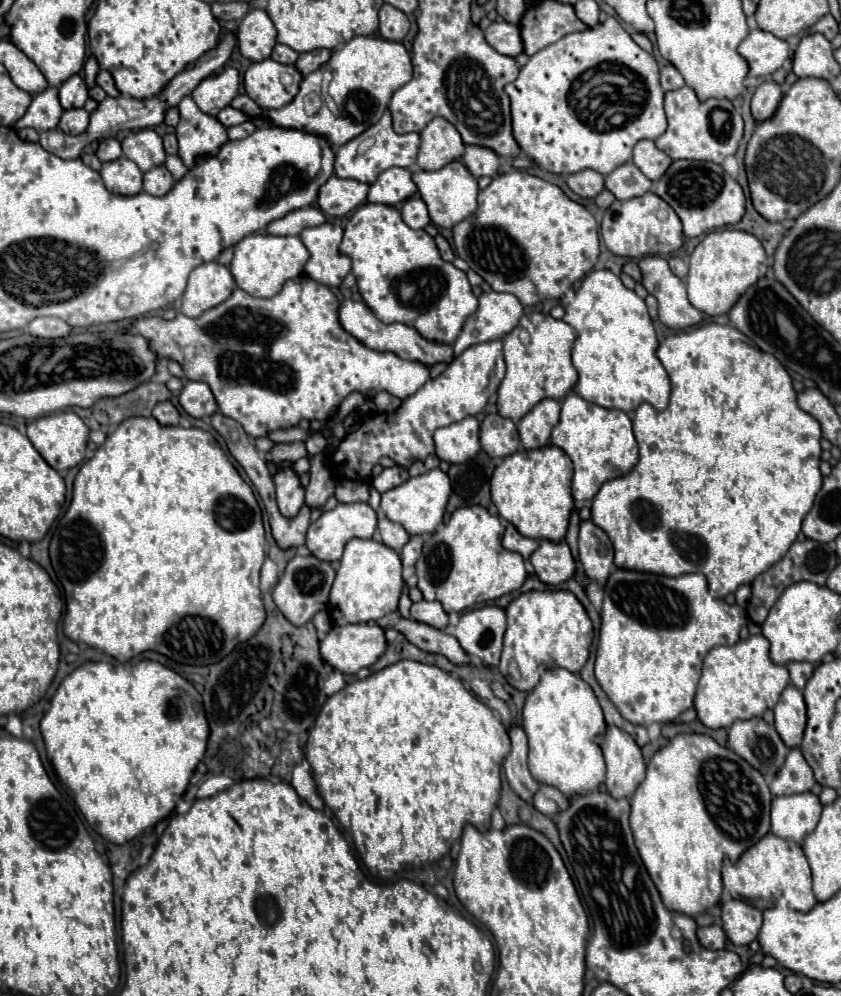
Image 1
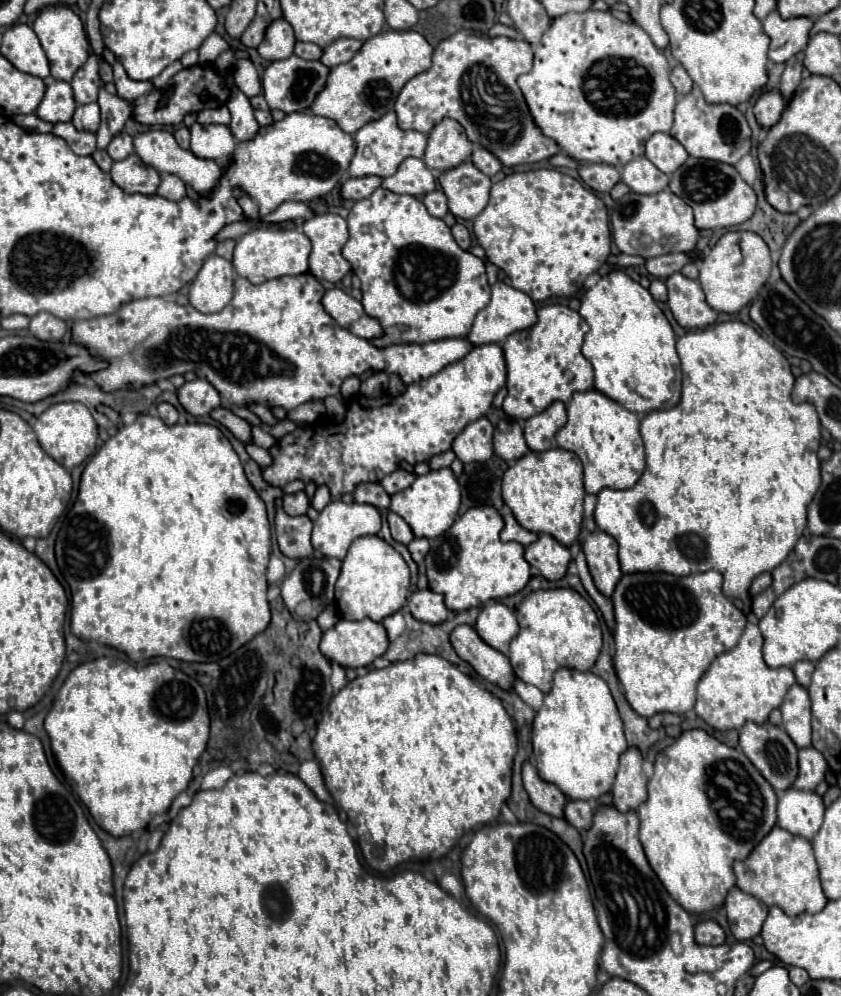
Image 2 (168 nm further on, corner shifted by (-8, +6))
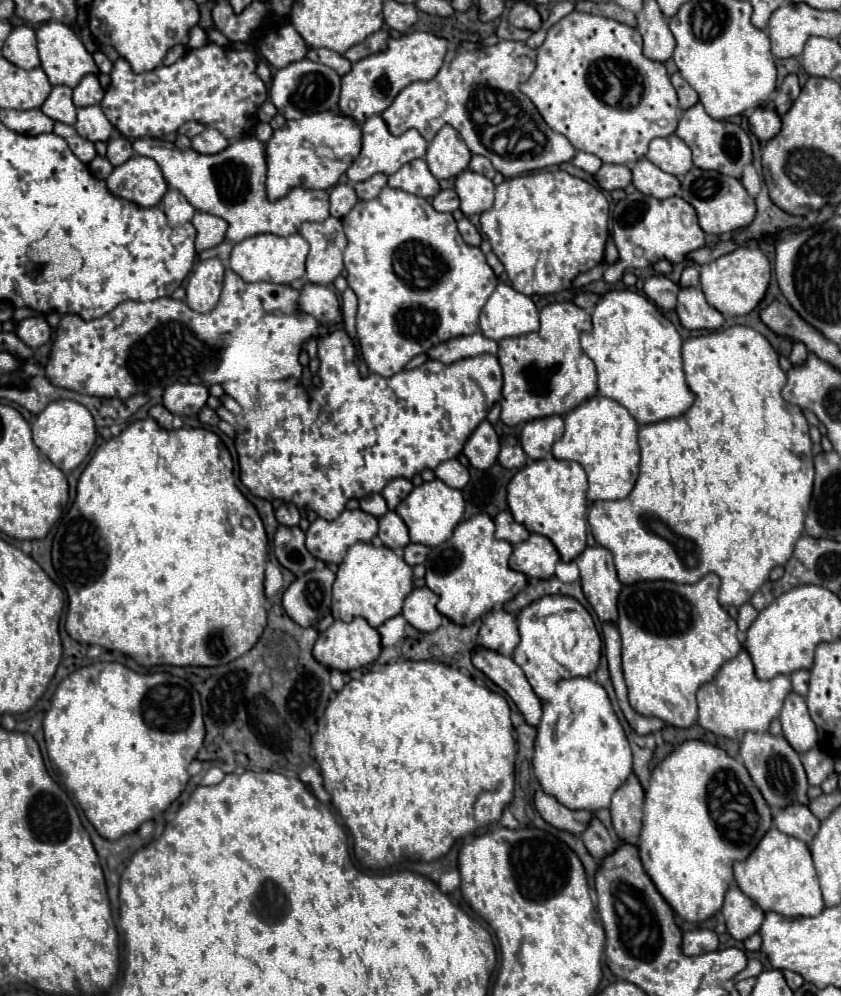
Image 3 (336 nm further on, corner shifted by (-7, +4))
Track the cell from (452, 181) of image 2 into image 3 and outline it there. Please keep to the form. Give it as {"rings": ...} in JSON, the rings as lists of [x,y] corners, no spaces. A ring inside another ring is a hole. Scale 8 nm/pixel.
{"rings":[[[463,170],[455,178],[455,192],[459,196],[459,210],[465,216],[481,214],[493,206],[493,182],[477,172]]]}

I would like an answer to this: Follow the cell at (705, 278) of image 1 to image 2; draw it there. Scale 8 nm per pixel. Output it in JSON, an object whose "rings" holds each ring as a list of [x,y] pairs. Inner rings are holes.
{"rings":[[[726,232],[716,242],[712,252],[700,262],[700,284],[706,294],[706,302],[718,312],[726,314],[740,312],[766,284],[770,268],[772,268],[770,250],[766,250],[766,242],[762,242],[758,234]]]}

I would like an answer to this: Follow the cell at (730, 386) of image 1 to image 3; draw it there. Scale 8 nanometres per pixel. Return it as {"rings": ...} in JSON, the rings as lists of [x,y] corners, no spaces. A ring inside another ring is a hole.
{"rings":[[[731,326],[725,330],[701,334],[695,338],[689,338],[683,342],[683,366],[685,366],[685,378],[689,390],[695,394],[693,406],[677,416],[667,418],[655,424],[645,424],[639,428],[639,446],[641,446],[641,470],[635,488],[631,494],[623,500],[597,500],[589,508],[587,520],[591,524],[591,532],[599,546],[613,552],[615,568],[619,574],[619,580],[623,584],[633,584],[641,580],[671,580],[677,584],[693,584],[703,578],[703,574],[715,572],[721,578],[721,590],[719,590],[719,602],[723,606],[741,606],[751,600],[755,590],[769,578],[769,572],[775,566],[783,566],[791,554],[795,542],[801,538],[803,526],[805,526],[805,514],[809,508],[811,492],[813,492],[813,446],[809,438],[809,424],[803,416],[803,410],[785,402],[781,396],[781,388],[785,386],[787,374],[779,366],[779,356],[773,350],[773,346],[767,342],[765,336],[761,336],[757,330],[747,326]]]}

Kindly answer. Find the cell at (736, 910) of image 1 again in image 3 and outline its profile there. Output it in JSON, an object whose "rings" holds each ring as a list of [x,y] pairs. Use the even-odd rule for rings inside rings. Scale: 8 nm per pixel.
{"rings":[[[737,886],[729,888],[723,902],[723,916],[727,924],[727,932],[735,940],[747,940],[755,932],[759,932],[765,912],[757,902],[749,900]]]}

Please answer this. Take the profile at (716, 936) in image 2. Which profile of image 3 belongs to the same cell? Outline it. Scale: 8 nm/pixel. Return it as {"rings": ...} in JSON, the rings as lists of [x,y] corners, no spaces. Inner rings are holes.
{"rings":[[[689,930],[683,934],[683,952],[687,956],[713,952],[719,946],[719,938],[713,930]]]}

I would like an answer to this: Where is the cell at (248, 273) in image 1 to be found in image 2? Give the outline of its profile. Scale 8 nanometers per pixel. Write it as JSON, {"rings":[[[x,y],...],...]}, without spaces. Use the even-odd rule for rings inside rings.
{"rings":[[[256,228],[244,234],[234,248],[234,270],[248,278],[252,284],[262,284],[266,280],[274,280],[280,276],[298,276],[308,272],[308,256],[310,256],[310,240],[302,230],[272,230],[272,228]]]}

